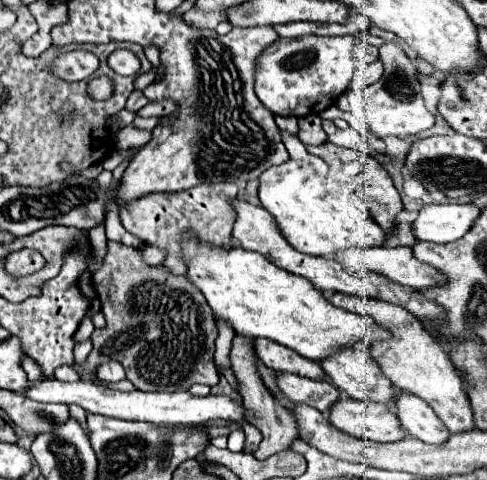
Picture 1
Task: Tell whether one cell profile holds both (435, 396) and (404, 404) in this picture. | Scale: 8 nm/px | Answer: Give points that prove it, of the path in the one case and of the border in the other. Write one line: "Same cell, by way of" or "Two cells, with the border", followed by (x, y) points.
Two cells, with the border (398, 392), (415, 395), (415, 397), (428, 403), (452, 434)

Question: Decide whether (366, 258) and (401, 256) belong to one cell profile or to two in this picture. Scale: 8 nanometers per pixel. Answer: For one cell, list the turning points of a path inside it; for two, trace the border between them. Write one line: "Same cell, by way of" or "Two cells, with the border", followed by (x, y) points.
Same cell, by way of (384, 258)

